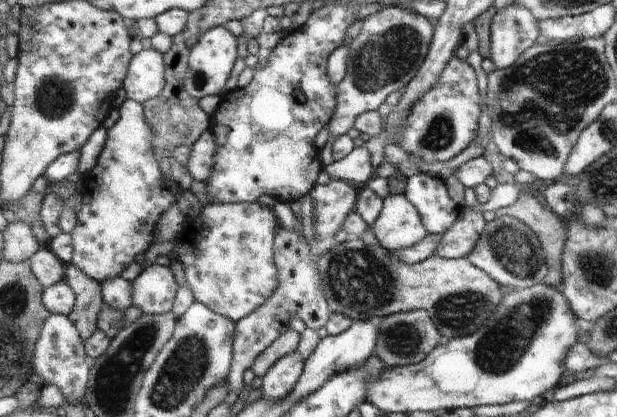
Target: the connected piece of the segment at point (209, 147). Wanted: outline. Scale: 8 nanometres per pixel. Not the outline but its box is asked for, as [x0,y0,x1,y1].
[186,129,217,183]

